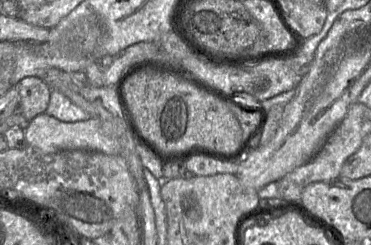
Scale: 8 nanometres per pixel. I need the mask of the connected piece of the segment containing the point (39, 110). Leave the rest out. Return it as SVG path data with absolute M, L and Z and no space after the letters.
M28 76L16 85L20 95L16 111L19 111L28 122L46 112L52 89L42 78Z

